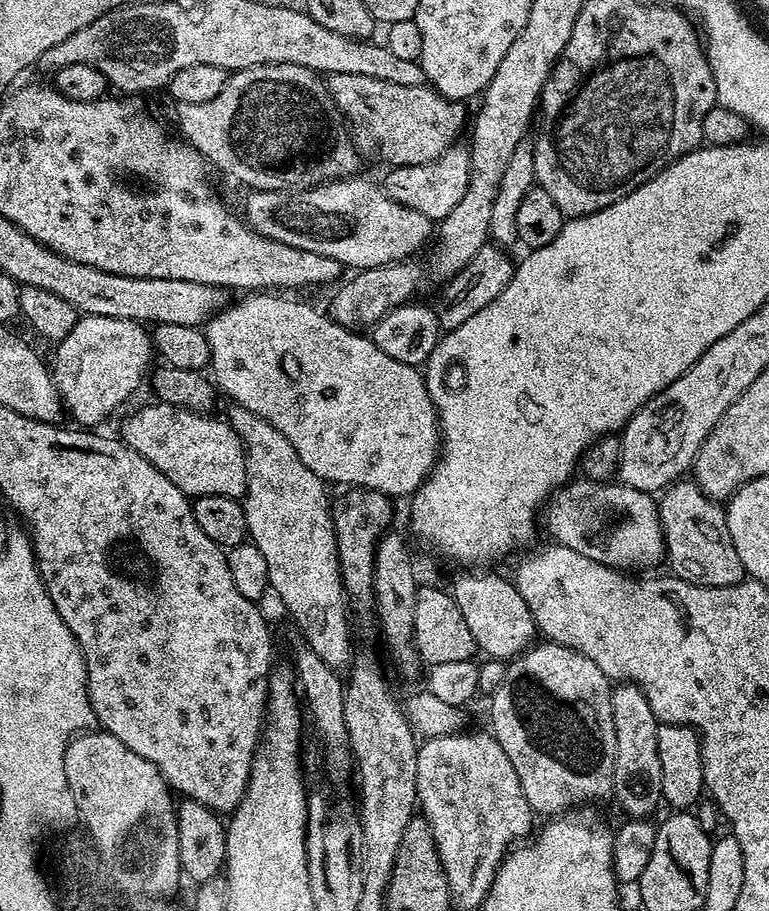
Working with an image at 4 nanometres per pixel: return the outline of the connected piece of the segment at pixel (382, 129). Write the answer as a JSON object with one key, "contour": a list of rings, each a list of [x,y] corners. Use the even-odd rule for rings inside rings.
{"contour":[[[380,80],[380,100],[372,110],[376,114],[370,116],[368,124],[351,124],[350,132],[361,157],[377,156],[397,168],[425,164],[459,141],[456,139],[464,128],[464,108],[461,101],[448,100],[431,86],[398,86]]]}

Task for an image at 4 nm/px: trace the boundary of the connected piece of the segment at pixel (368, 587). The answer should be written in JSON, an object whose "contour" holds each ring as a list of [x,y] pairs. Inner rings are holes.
{"contour":[[[352,488],[334,504],[336,521],[336,554],[340,557],[340,577],[344,580],[344,594],[351,607],[360,612],[373,611],[376,594],[374,588],[374,558],[380,537],[393,527],[392,504],[389,497],[371,488]]]}

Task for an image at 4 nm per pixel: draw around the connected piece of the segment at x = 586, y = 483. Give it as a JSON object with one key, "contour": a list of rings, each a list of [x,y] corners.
{"contour":[[[576,478],[571,482],[559,488],[553,494],[552,499],[546,505],[546,516],[548,512],[548,532],[552,535],[551,539],[555,543],[566,546],[570,550],[578,550],[578,554],[583,554],[585,558],[594,558],[594,562],[604,564],[607,568],[614,568],[617,570],[632,570],[628,568],[652,568],[656,563],[665,559],[666,553],[664,551],[664,531],[660,525],[660,506],[657,497],[650,492],[643,492],[642,490],[634,490],[630,486],[619,482],[609,482],[607,484],[599,484],[587,478]]]}

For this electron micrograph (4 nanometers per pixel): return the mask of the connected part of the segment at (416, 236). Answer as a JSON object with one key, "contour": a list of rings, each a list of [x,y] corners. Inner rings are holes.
{"contour":[[[345,178],[331,180],[329,184],[319,184],[313,188],[303,188],[300,192],[258,192],[247,193],[244,200],[243,219],[249,228],[258,234],[270,238],[274,242],[282,242],[298,250],[310,250],[314,254],[322,254],[326,258],[334,258],[341,266],[352,267],[352,270],[373,268],[383,264],[392,264],[396,260],[407,260],[415,257],[416,251],[434,236],[434,224],[426,218],[426,214],[418,214],[418,210],[410,210],[394,198],[384,193],[379,183],[371,184],[361,178]]]}

